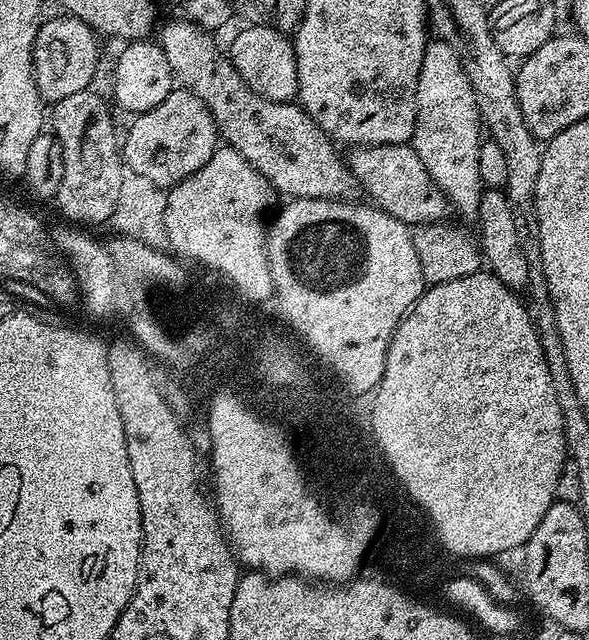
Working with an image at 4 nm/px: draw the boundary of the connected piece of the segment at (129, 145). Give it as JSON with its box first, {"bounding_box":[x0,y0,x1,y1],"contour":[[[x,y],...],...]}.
{"bounding_box":[121,87,221,187],"contour":[[[182,87],[172,89],[171,94],[163,102],[157,103],[157,107],[153,107],[153,111],[145,111],[144,113],[138,114],[132,121],[135,122],[128,127],[127,133],[125,129],[125,136],[121,141],[121,152],[126,168],[137,175],[145,176],[149,179],[149,182],[160,187],[175,185],[177,182],[185,180],[189,175],[193,175],[201,167],[205,167],[205,163],[209,163],[209,159],[215,154],[216,148],[221,141],[218,131],[215,130],[213,115],[209,115],[209,107],[205,107],[205,103],[201,103],[201,99],[197,99],[197,95],[193,95],[189,90]]]}

